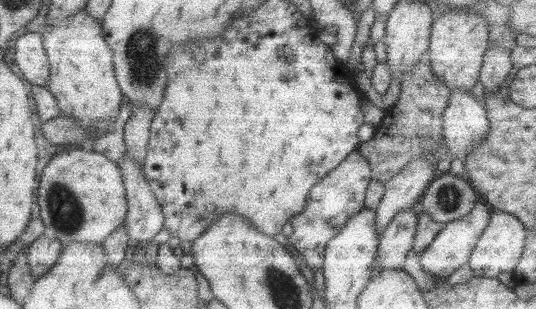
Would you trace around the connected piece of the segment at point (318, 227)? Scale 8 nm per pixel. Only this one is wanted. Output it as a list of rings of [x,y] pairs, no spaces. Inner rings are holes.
[[[354,150],[310,187],[302,211],[290,220],[292,233],[287,237],[287,242],[292,245],[292,248],[302,257],[302,262],[312,271],[322,267],[323,250],[328,240],[332,238],[330,226],[336,230],[340,229],[348,217],[364,208],[364,195],[370,181],[368,162],[357,150]]]

